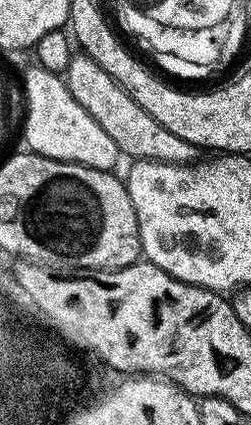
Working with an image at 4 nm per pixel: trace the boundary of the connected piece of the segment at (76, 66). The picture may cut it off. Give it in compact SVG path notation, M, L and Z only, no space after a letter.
M84 53L74 54L71 65L65 70L63 76L67 89L71 89L71 97L99 121L103 133L115 141L118 152L122 156L130 155L130 160L146 159L147 161L159 161L160 163L188 163L192 164L198 158L199 149L183 137L175 137L168 129L163 129L147 109L143 109L122 87L91 57Z

